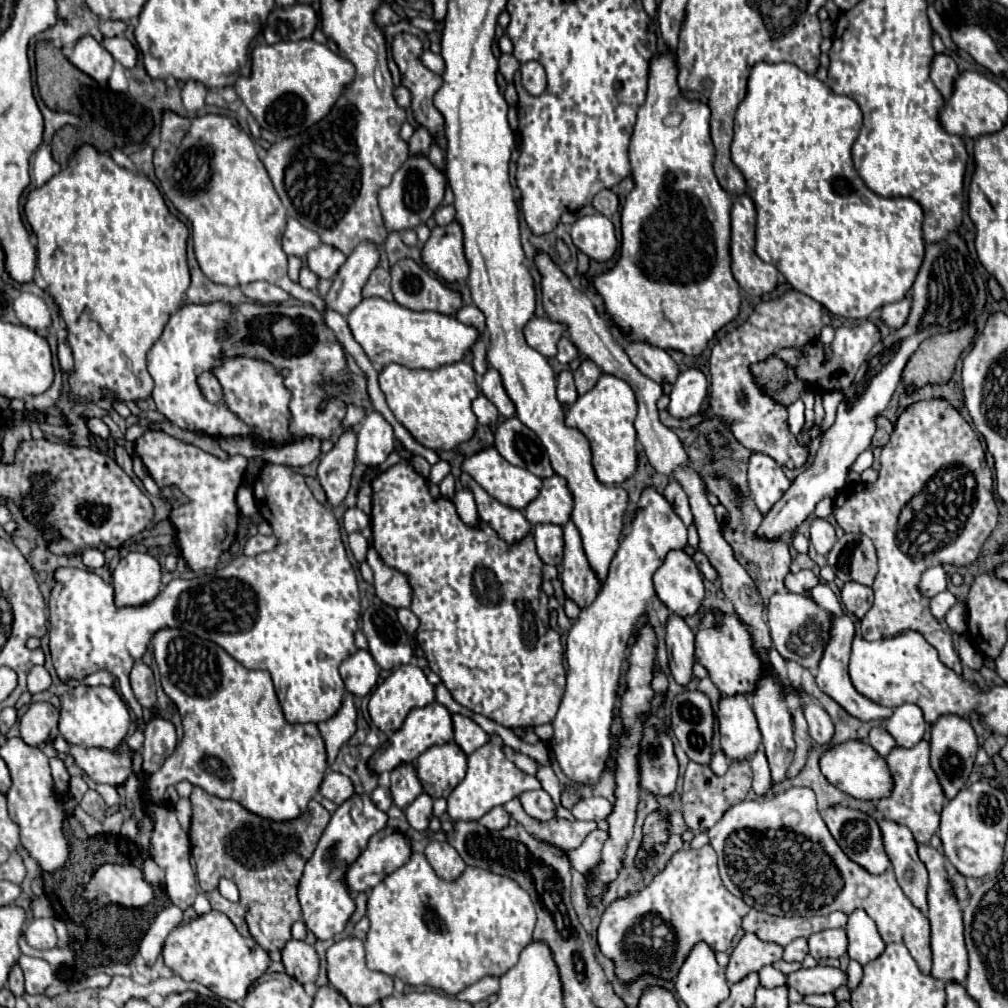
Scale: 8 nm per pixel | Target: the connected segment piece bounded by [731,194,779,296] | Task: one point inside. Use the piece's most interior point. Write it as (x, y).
(756, 277)

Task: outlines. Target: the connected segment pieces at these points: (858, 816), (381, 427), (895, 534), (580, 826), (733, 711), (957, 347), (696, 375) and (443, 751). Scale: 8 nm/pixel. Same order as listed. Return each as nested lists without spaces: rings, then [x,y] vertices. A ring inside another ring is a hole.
[[[831,806],[831,810],[823,812],[823,820],[825,820],[827,828],[831,830],[833,838],[837,840],[837,844],[843,848],[843,852],[851,860],[861,864],[871,874],[883,874],[889,868],[891,862],[889,862],[889,856],[885,854],[885,848],[883,848],[881,830],[869,814],[865,814],[863,810],[851,808],[851,806]]]
[[[371,410],[363,426],[359,424],[357,430],[357,458],[359,458],[359,446],[361,446],[361,464],[365,466],[375,466],[385,462],[385,458],[393,452],[395,448],[395,434],[391,424],[375,410]],[[361,430],[361,436],[359,436]]]
[[[945,398],[919,400],[909,404],[897,418],[891,440],[883,446],[879,478],[871,484],[847,484],[835,498],[833,514],[837,524],[845,532],[867,534],[879,556],[879,572],[873,582],[875,602],[871,610],[861,620],[861,634],[865,640],[879,640],[887,636],[895,636],[901,630],[919,632],[937,652],[939,660],[961,676],[961,660],[953,650],[951,636],[943,630],[939,620],[929,612],[929,600],[919,594],[917,584],[929,566],[937,566],[941,562],[955,562],[955,566],[967,566],[977,558],[979,548],[987,540],[987,536],[997,526],[997,504],[993,500],[993,476],[989,466],[985,464],[985,452],[981,448],[977,432],[969,426],[969,422],[955,410]]]
[[[518,797],[506,803],[504,808],[511,814],[513,820],[517,820],[537,840],[545,840],[553,846],[559,846],[565,852],[569,852],[573,846],[579,846],[581,842],[577,842],[577,840],[583,840],[589,832],[593,832],[597,828],[595,822],[569,822],[563,818],[555,818],[547,824],[541,824],[541,822],[533,820],[531,816],[527,816]]]
[[[741,694],[721,698],[717,720],[725,756],[731,762],[749,760],[761,744],[761,734],[749,700]]]
[[[975,324],[961,326],[951,334],[935,334],[919,344],[903,370],[903,382],[909,390],[925,384],[941,384],[951,380],[961,352],[971,344]]]
[[[689,368],[689,370],[681,372],[677,382],[673,384],[673,390],[669,394],[671,402],[669,402],[667,410],[675,418],[695,416],[699,412],[705,396],[707,396],[707,378],[703,376],[703,372]]]
[[[455,742],[431,746],[417,758],[417,774],[431,798],[447,798],[467,772],[467,754]]]

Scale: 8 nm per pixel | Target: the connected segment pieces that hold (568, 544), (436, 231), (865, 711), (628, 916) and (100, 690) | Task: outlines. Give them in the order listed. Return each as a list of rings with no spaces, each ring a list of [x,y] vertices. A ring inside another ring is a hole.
[[[567,522],[563,526],[563,532],[565,532],[565,556],[561,572],[563,590],[567,598],[571,598],[579,608],[583,608],[595,600],[599,592],[599,580],[585,558],[581,536],[575,524]]]
[[[457,222],[435,226],[421,256],[423,262],[445,282],[459,282],[469,274],[469,262],[463,252],[463,232]]]
[[[845,614],[843,618],[833,618],[833,630],[831,630],[831,640],[825,648],[825,654],[819,662],[819,672],[817,672],[817,686],[829,694],[835,702],[839,702],[851,716],[863,720],[863,722],[869,722],[869,720],[887,720],[891,716],[891,708],[885,708],[885,706],[879,706],[875,702],[871,702],[869,698],[861,696],[851,680],[849,680],[849,674],[847,674],[847,662],[849,662],[849,652],[851,652],[851,640],[855,636],[855,626],[851,622],[851,618]]]
[[[705,844],[699,850],[689,848],[675,852],[667,866],[655,874],[645,888],[605,906],[597,928],[597,942],[601,954],[613,962],[615,978],[623,986],[631,986],[643,976],[675,980],[675,974],[697,942],[707,942],[713,952],[727,952],[747,912],[749,906],[723,886],[717,870],[717,854],[711,844]],[[651,912],[659,914],[675,930],[675,942],[651,938],[651,932],[637,932],[643,922],[641,918]]]
[[[79,684],[75,688],[69,688],[61,698],[59,732],[69,744],[79,744],[85,748],[115,748],[125,740],[129,724],[131,716],[127,702],[113,686]]]

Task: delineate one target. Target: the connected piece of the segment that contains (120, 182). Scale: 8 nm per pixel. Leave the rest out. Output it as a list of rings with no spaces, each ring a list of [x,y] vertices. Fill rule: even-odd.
[[[81,146],[77,150],[77,164],[73,168],[69,166],[69,168],[61,170],[45,186],[33,190],[25,204],[25,214],[27,214],[27,222],[33,230],[33,234],[37,236],[39,272],[41,272],[43,280],[47,282],[47,292],[53,296],[53,300],[59,308],[59,314],[61,314],[61,318],[67,326],[67,332],[69,332],[67,344],[73,354],[73,372],[67,374],[67,380],[69,380],[71,396],[79,402],[99,402],[103,398],[103,392],[109,390],[109,392],[113,392],[113,396],[117,400],[123,400],[123,402],[129,402],[129,400],[137,402],[137,400],[149,398],[151,390],[153,390],[153,378],[147,370],[145,354],[159,340],[169,316],[181,308],[183,294],[189,288],[189,268],[187,268],[187,236],[189,236],[189,232],[187,232],[185,224],[181,224],[167,210],[161,192],[157,190],[157,186],[151,180],[147,180],[143,174],[133,174],[133,172],[117,166],[107,154],[97,152],[93,146]]]

